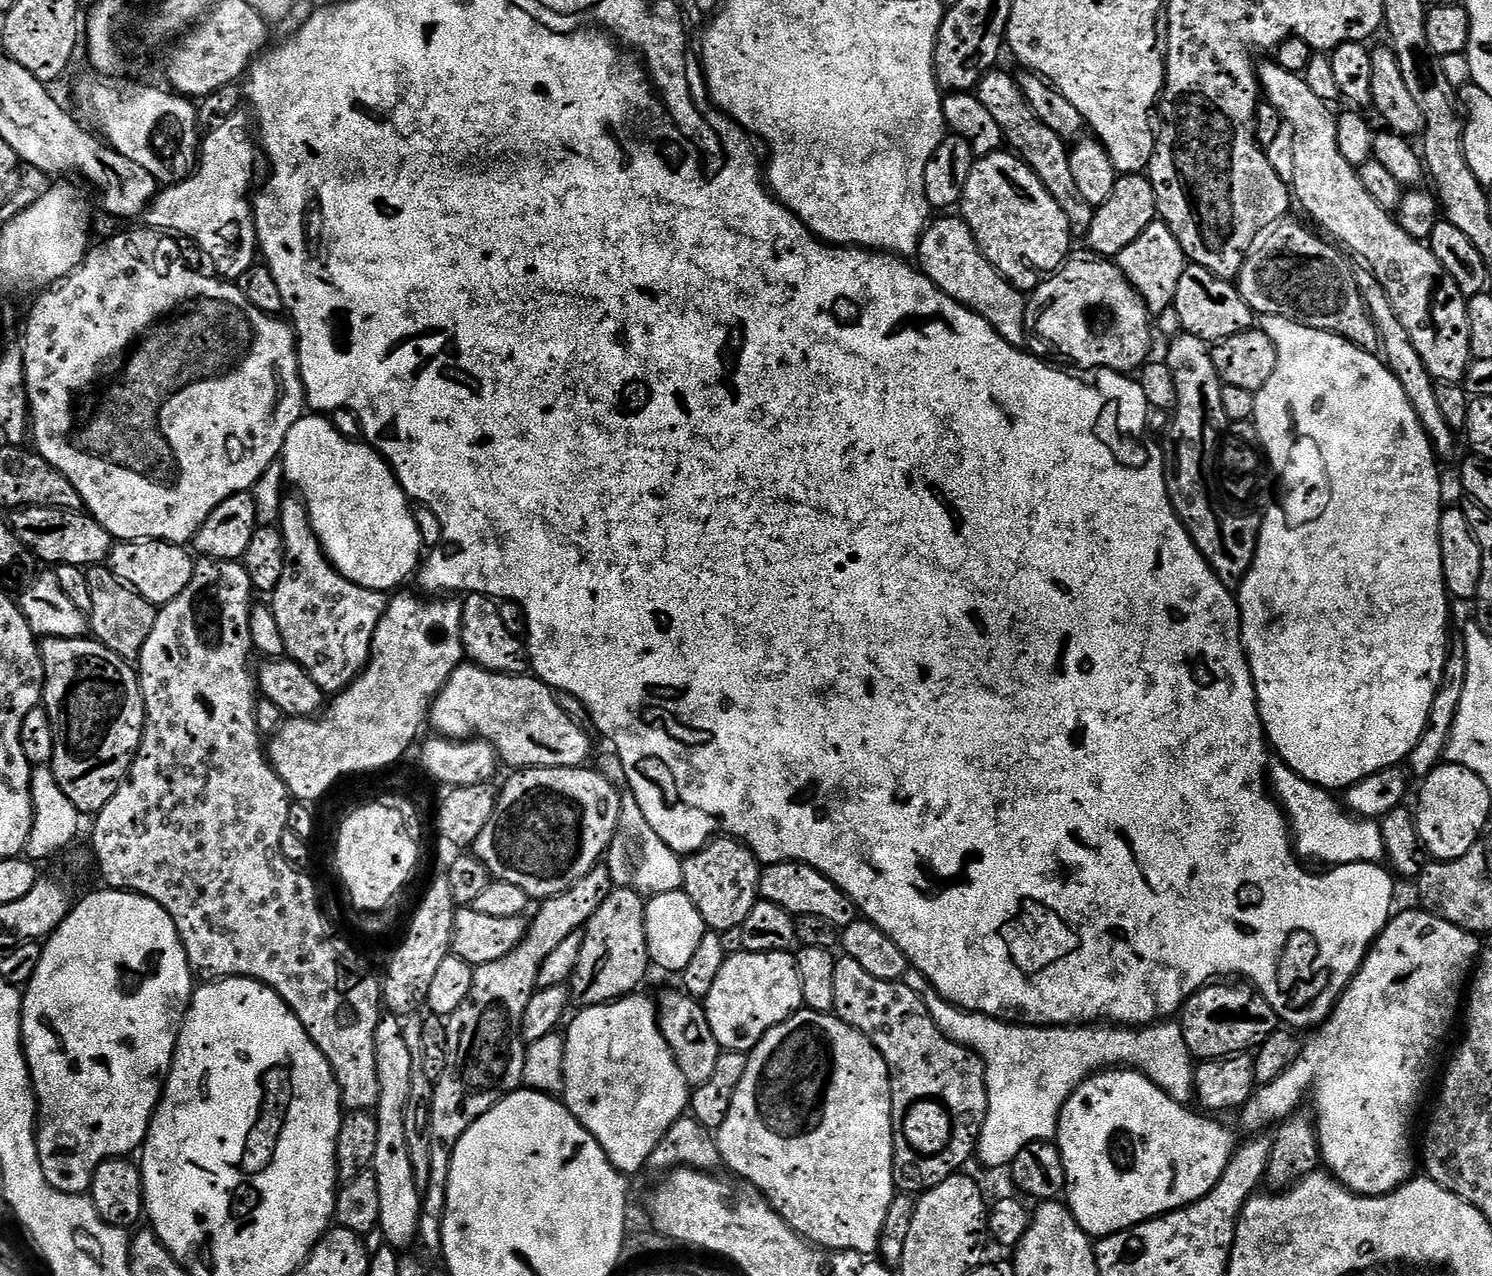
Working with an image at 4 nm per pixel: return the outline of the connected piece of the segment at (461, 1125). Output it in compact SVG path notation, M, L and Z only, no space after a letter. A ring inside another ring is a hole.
M597 866L586 878L582 878L573 888L566 890L557 896L551 896L549 900L543 901L539 905L540 908L536 912L536 917L531 917L528 925L528 933L524 935L524 941L517 946L513 952L506 954L506 958L502 958L498 962L486 962L485 964L475 965L472 974L472 985L470 986L470 994L466 994L466 1002L462 1002L462 1006L458 1006L458 1010L454 1010L452 1016L447 1017L448 1025L448 1065L445 1072L438 1077L434 1084L432 1093L432 1113L430 1114L430 1186L422 1193L420 1201L420 1230L418 1233L419 1247L424 1247L428 1252L439 1253L442 1249L442 1222L444 1221L444 1211L446 1210L446 1194L448 1193L448 1179L450 1178L450 1166L452 1165L452 1155L458 1146L458 1142L462 1138L462 1134L466 1134L466 1130L470 1130L470 1126L474 1126L474 1122L478 1122L478 1118L482 1118L482 1114L486 1114L492 1107L499 1102L505 1100L511 1092L517 1091L524 1083L524 1050L525 1042L522 1038L522 1018L526 1014L526 1006L530 1006L530 998L538 990L538 972L546 958L550 958L550 953L560 945L566 942L566 938L570 938L570 934L581 931L584 925L588 923L589 918L596 913L598 906L602 906L602 902L606 902L606 898L610 898L614 885L610 876L610 870L606 866Z

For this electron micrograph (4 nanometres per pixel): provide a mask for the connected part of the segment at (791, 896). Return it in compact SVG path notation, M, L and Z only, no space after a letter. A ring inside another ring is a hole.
M805 864L767 865L760 873L760 899L782 906L794 917L814 914L814 918L826 918L826 922L834 922L841 930L858 918L855 902L829 876Z

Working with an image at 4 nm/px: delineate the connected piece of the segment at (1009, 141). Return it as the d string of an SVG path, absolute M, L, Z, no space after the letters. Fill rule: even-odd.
M993 70L986 73L980 85L974 89L974 95L982 102L982 106L986 106L986 110L990 110L994 122L1002 126L1007 147L1025 164L1032 167L1034 174L1038 174L1042 186L1046 186L1046 190L1054 198L1054 202L1062 206L1068 223L1072 225L1073 233L1087 233L1089 226L1092 225L1094 205L1086 202L1086 198L1082 198L1078 182L1074 182L1074 174L1070 170L1069 145L1058 134L1054 134L1050 126L1042 126L1034 110L1030 110L1016 76L1000 71Z

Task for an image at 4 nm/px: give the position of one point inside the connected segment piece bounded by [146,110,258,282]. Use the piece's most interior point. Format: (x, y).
(211, 207)

